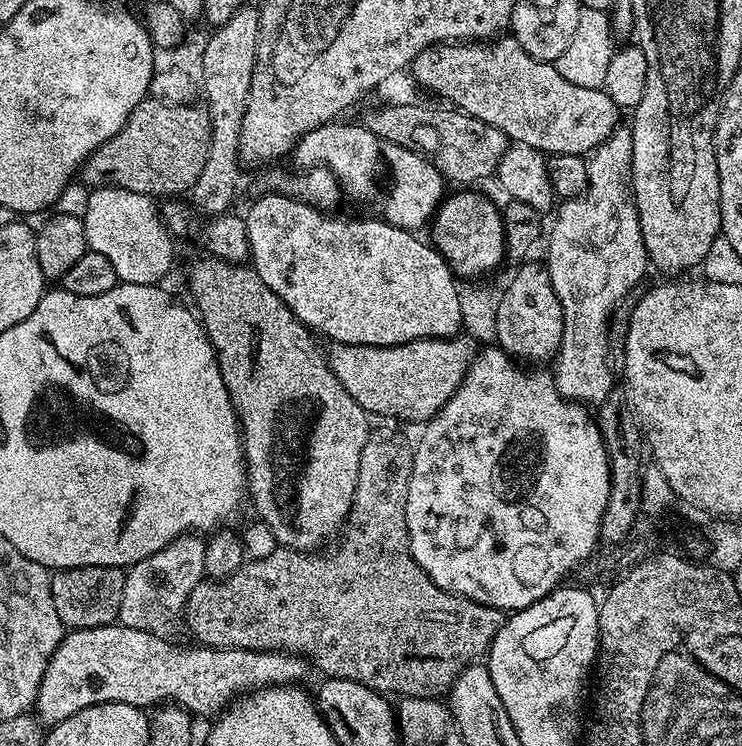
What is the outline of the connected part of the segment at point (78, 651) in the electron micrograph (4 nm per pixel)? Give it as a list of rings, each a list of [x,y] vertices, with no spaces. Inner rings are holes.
[[[122,623],[107,624],[106,626],[98,626],[97,628],[78,628],[69,631],[62,638],[62,642],[58,646],[58,650],[54,650],[54,654],[50,658],[50,662],[46,666],[46,674],[42,676],[42,686],[38,688],[34,712],[37,717],[45,725],[51,726],[62,722],[66,718],[70,718],[74,714],[78,714],[78,710],[86,710],[95,704],[113,704],[114,702],[122,702],[129,704],[135,708],[151,709],[153,706],[163,705],[165,702],[175,702],[180,707],[191,712],[193,717],[212,716],[211,718],[219,717],[220,713],[237,699],[241,694],[247,693],[249,690],[257,688],[271,688],[274,684],[296,684],[304,676],[304,668],[306,664],[301,657],[287,652],[255,652],[249,648],[210,648],[207,646],[191,646],[192,648],[176,649],[168,640],[163,640],[163,635],[147,632],[146,630],[134,630],[128,628]]]

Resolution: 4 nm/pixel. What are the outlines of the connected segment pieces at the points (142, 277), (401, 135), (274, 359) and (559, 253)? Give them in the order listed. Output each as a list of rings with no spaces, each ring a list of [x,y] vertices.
[[[112,185],[95,187],[83,221],[89,249],[109,258],[121,283],[157,285],[169,272],[174,258],[174,240],[153,197]]]
[[[396,104],[393,108],[376,108],[362,117],[365,128],[369,128],[378,138],[394,142],[398,146],[406,146],[406,150],[414,150],[422,158],[431,162],[437,170],[444,175],[445,181],[457,180],[457,185],[472,186],[475,180],[484,180],[493,175],[502,158],[506,154],[510,143],[508,135],[486,122],[482,122],[473,116],[459,111],[451,106],[440,106],[444,108],[427,108],[424,104]]]
[[[201,255],[201,260],[196,260],[192,264],[192,269],[188,272],[188,288],[192,291],[191,303],[198,313],[198,319],[204,326],[204,331],[208,334],[208,340],[212,343],[212,349],[216,351],[216,361],[220,364],[222,382],[226,382],[226,390],[232,395],[232,404],[236,407],[236,417],[240,419],[240,431],[244,442],[244,462],[246,465],[246,492],[250,497],[250,504],[256,507],[259,523],[266,525],[270,534],[276,539],[277,545],[282,548],[297,548],[300,552],[312,552],[319,544],[324,544],[332,535],[339,533],[345,527],[346,521],[352,511],[352,503],[356,497],[356,487],[358,486],[358,466],[362,458],[362,446],[366,446],[366,438],[370,431],[369,413],[364,411],[346,390],[342,390],[342,382],[334,378],[334,370],[330,370],[328,357],[316,345],[317,337],[313,335],[307,324],[303,324],[295,314],[288,309],[258,278],[255,268],[247,263],[231,264],[225,260],[218,259],[217,256]]]
[[[628,126],[615,128],[610,138],[597,146],[587,157],[588,185],[580,196],[565,200],[555,209],[556,221],[552,233],[547,233],[548,260],[546,267],[554,294],[562,302],[564,329],[560,350],[554,357],[554,379],[557,390],[565,400],[583,406],[599,406],[613,390],[612,364],[608,361],[608,319],[616,304],[628,296],[628,291],[647,274],[650,269],[648,251],[644,245],[644,235],[640,229],[640,219],[636,213],[636,202],[632,194],[630,173],[632,170],[632,129]]]

